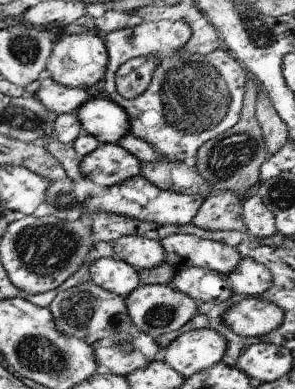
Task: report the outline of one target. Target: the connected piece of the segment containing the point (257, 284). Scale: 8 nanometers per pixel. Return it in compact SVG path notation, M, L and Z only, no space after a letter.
M249 257L242 258L237 268L226 277L232 292L240 294L243 297L259 297L260 294L263 294L272 285L270 270L264 264Z

